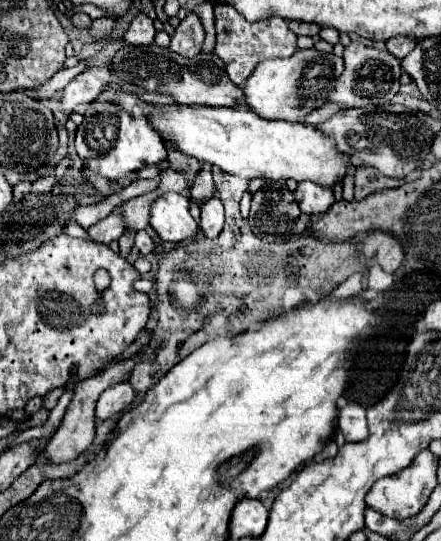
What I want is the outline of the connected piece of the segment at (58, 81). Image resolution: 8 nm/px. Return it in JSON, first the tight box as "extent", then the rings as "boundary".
{"extent":[34,61,86,99],"boundary":[[[80,61],[76,67],[70,67],[70,69],[60,69],[50,81],[46,81],[44,85],[40,85],[40,87],[34,89],[34,91],[40,95],[40,99],[48,99],[48,97],[52,97],[54,93],[62,91],[62,89],[70,83],[70,79],[74,79],[76,75],[80,75],[84,69],[86,69],[86,61]]]}

